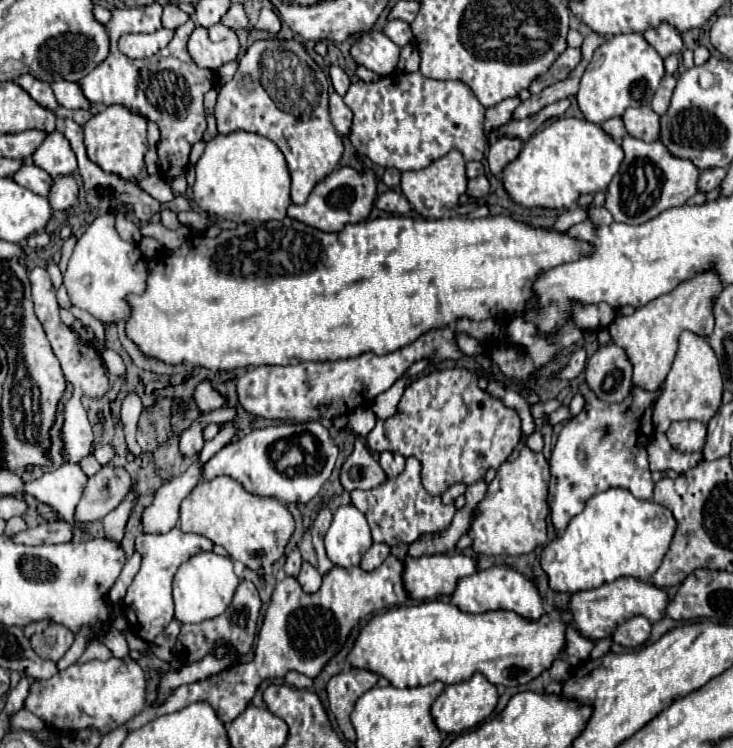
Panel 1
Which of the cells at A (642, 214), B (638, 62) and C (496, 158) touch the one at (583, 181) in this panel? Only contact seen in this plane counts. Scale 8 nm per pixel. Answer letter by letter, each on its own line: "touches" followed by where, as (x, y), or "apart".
A: touches (618, 167)
B: touches (590, 121)
C: touches (512, 160)

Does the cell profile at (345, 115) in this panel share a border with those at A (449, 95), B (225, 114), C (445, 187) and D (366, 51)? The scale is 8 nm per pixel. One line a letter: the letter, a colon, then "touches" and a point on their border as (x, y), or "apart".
A: touches (351, 111)
B: touches (331, 118)
C: apart
D: apart

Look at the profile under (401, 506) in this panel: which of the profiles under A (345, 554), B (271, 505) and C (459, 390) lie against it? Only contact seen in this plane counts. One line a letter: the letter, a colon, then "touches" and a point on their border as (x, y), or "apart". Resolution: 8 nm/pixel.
A: touches (366, 520)
B: apart
C: touches (421, 476)

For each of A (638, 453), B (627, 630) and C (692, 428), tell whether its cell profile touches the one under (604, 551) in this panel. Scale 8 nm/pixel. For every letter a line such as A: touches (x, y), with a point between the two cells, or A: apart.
A: touches (601, 492)
B: apart
C: apart

